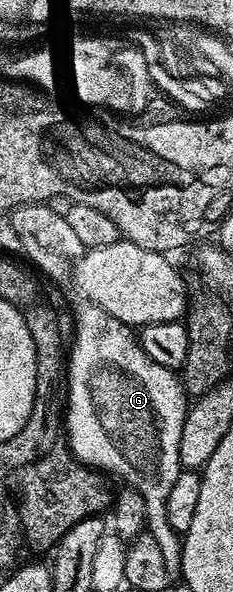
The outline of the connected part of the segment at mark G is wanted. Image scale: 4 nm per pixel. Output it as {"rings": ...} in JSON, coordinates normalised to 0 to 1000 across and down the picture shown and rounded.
{"rings":[[[348,512],[330,522],[330,551],[313,556],[313,584],[288,590],[288,694],[292,688],[296,699],[283,696],[270,704],[275,730],[296,730],[292,764],[382,791],[536,813],[519,816],[609,840],[631,897],[665,917],[682,917],[725,970],[773,970],[781,909],[717,877],[717,836],[734,836],[734,823],[751,823],[751,809],[768,809],[785,796],[768,775],[768,742],[785,735],[803,666],[773,635],[648,608],[605,591],[558,551],[459,532],[459,525],[416,515]]]}

